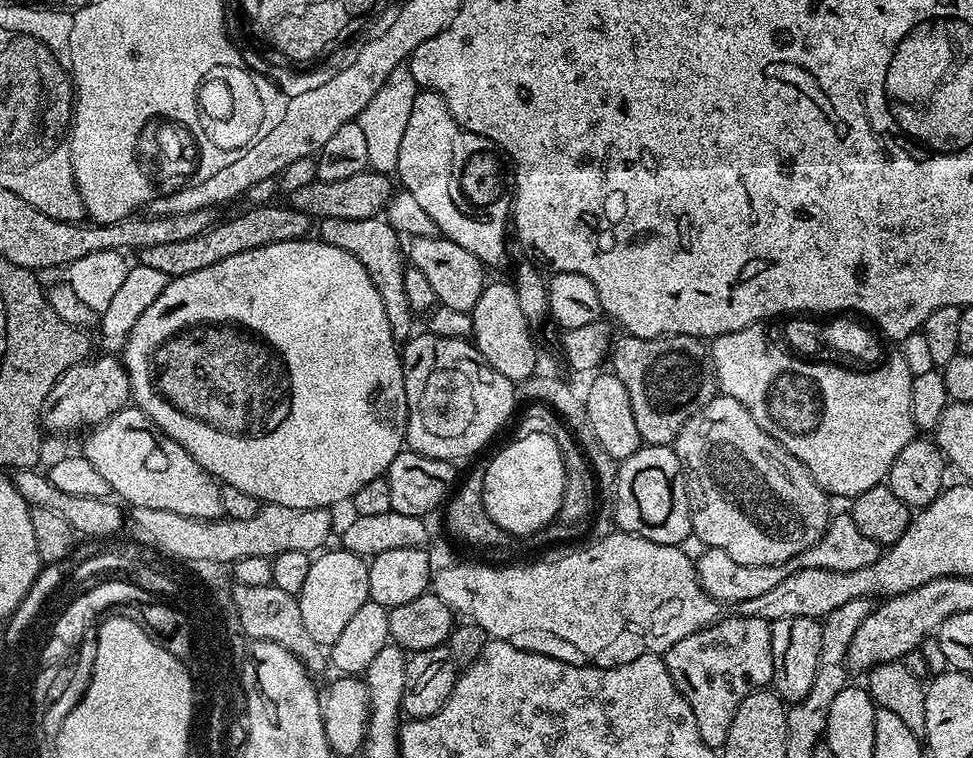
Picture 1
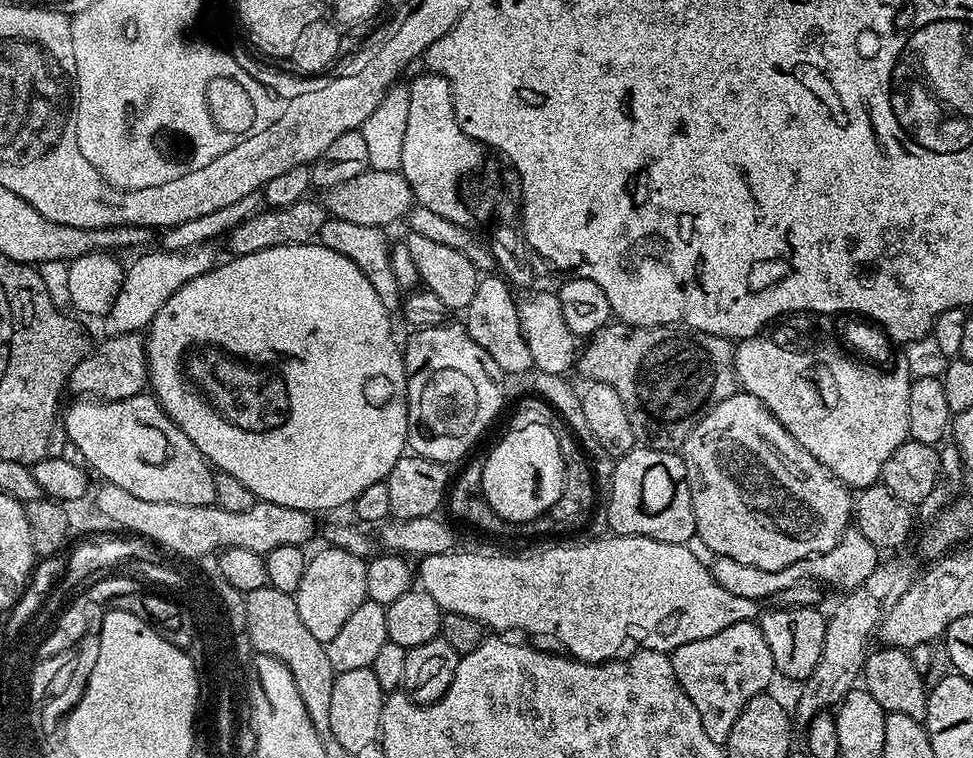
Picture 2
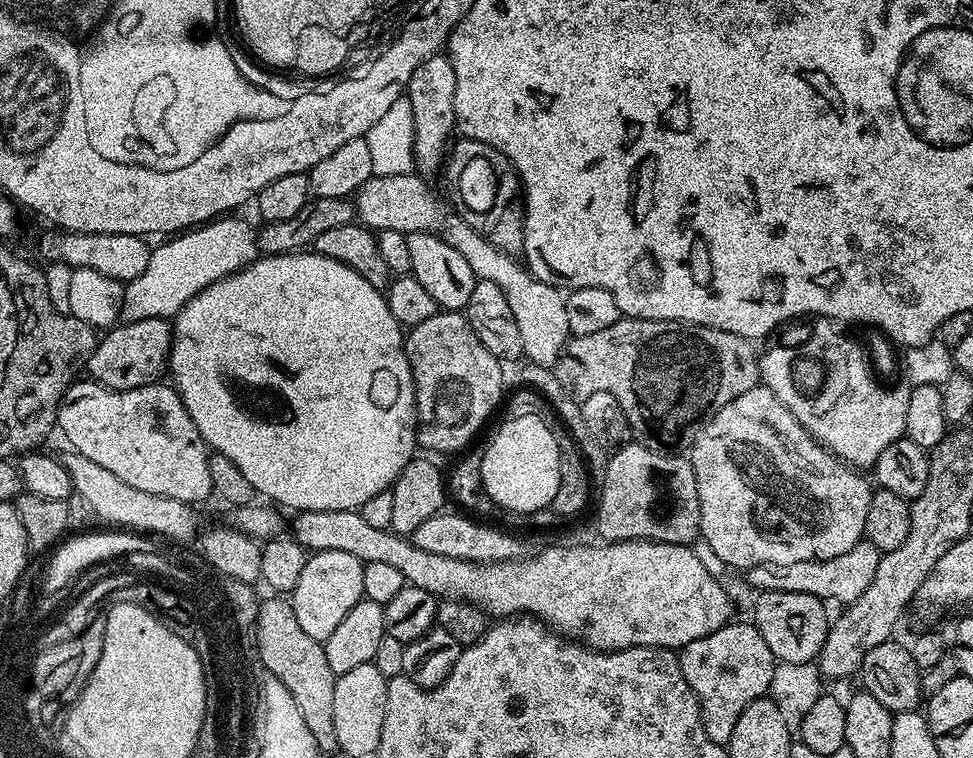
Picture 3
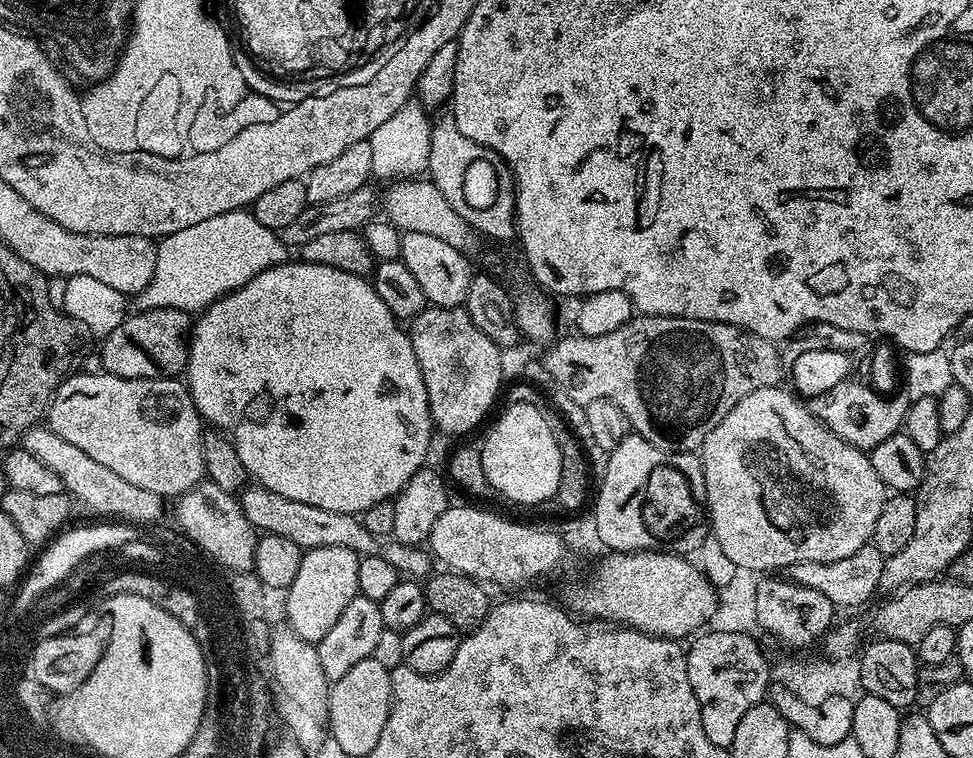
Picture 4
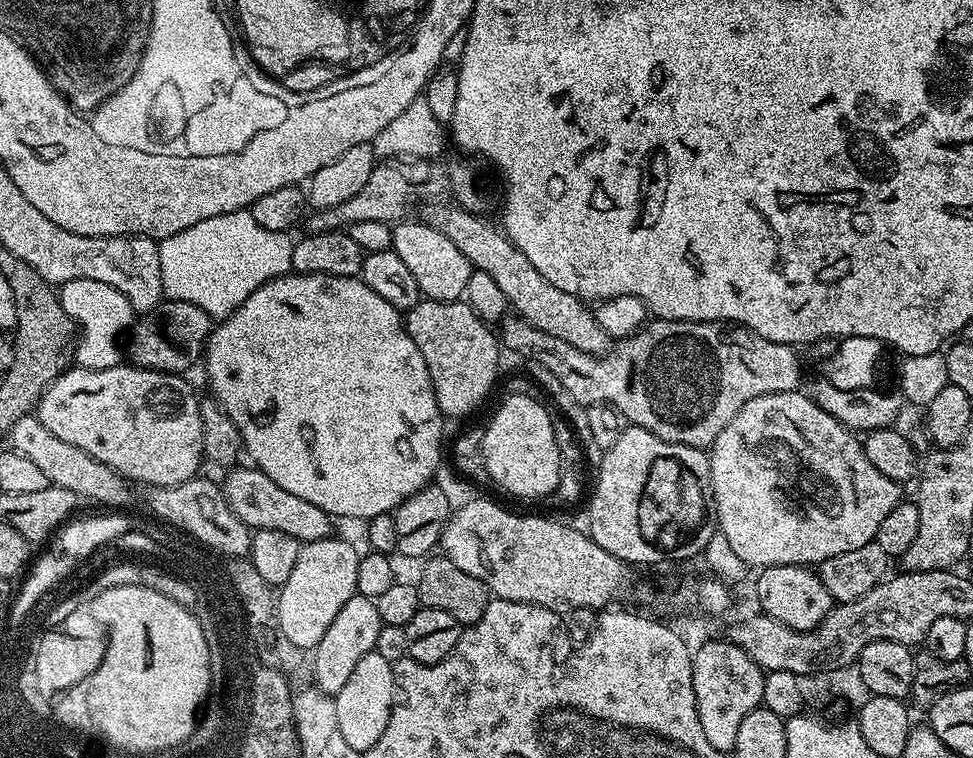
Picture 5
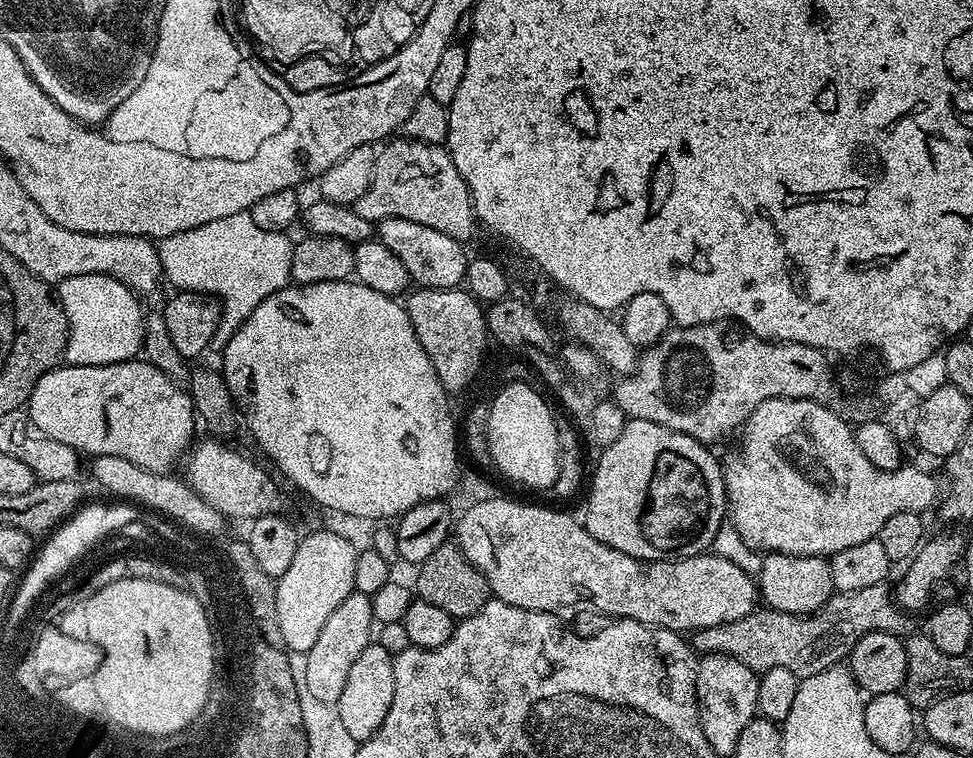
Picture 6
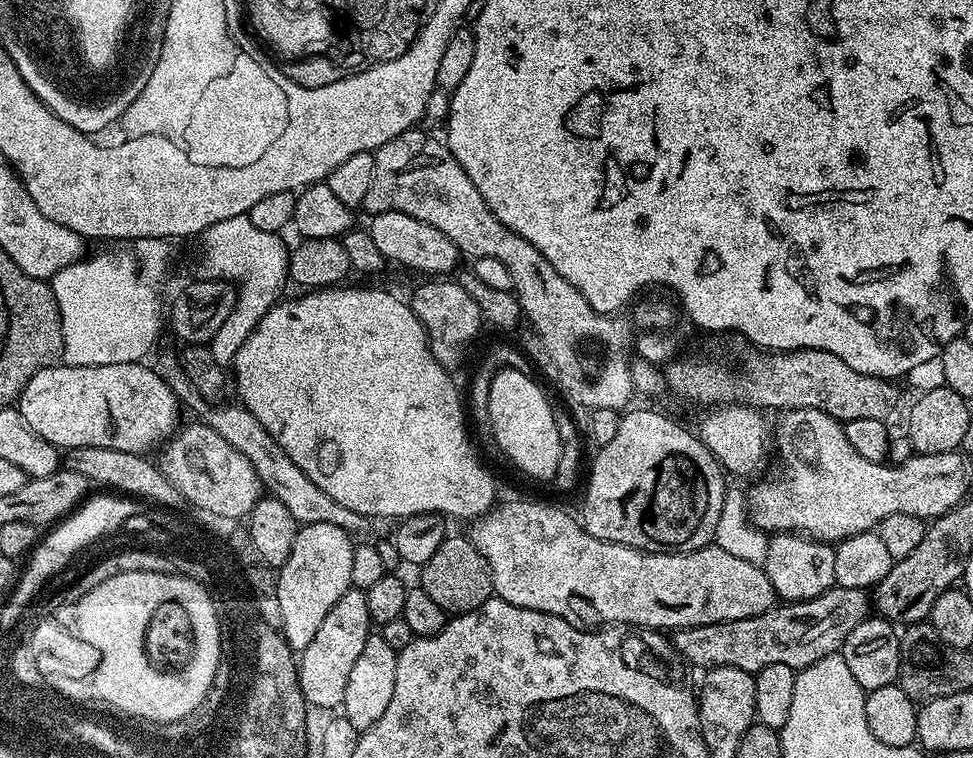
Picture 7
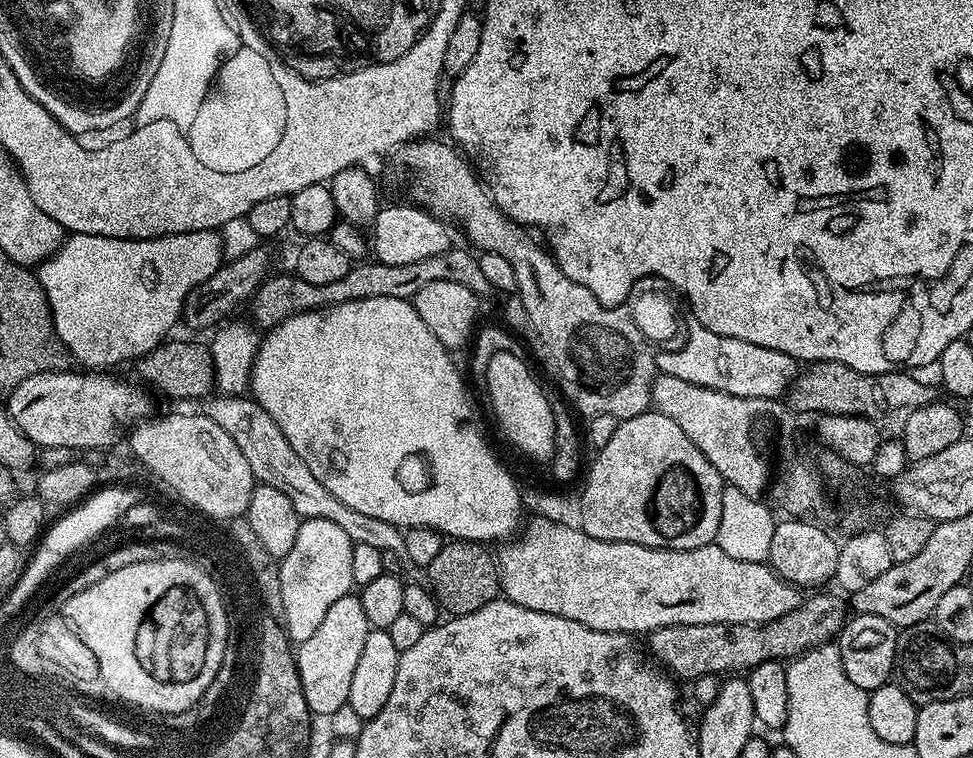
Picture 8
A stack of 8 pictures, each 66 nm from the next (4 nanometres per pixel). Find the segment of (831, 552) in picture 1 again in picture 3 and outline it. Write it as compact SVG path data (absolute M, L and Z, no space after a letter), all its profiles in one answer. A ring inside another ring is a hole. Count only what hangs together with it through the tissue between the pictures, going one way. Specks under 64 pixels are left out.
M867 538L860 540L854 546L854 550L846 550L846 554L838 554L838 558L829 560L807 560L806 562L794 562L790 566L754 566L747 569L746 576L750 583L760 592L801 592L802 594L814 594L822 601L847 606L853 604L866 586L874 582L874 574L878 570L878 562L882 553L871 544Z

